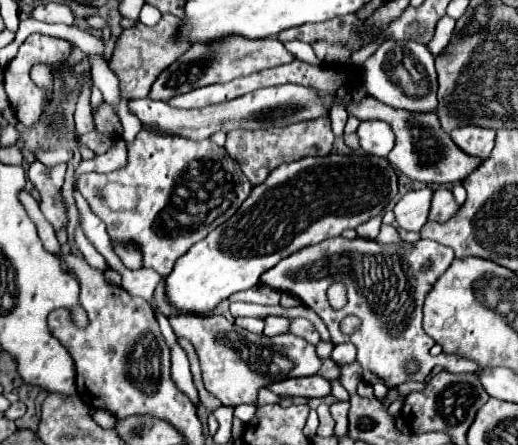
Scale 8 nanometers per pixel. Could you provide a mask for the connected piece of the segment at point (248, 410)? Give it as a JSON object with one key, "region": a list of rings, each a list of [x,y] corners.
{"region":[[[242,404],[234,409],[234,416],[239,418],[244,423],[249,422],[255,415],[257,406]]]}

